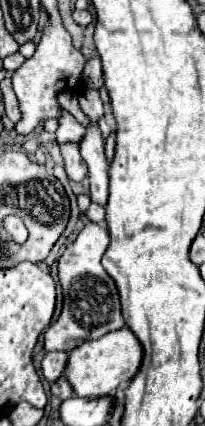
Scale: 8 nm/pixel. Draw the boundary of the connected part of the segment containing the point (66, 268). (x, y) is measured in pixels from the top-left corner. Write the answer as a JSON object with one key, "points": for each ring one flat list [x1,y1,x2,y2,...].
{"points":[[89,222,77,236,73,244,69,244,59,260,59,282,63,286,63,310,57,322,53,322,45,332,45,350,47,352,71,352,79,344,87,340,95,340,105,336,107,332,119,330,125,326,119,292,113,278,101,266,101,256,105,254,111,238,107,228]]}

